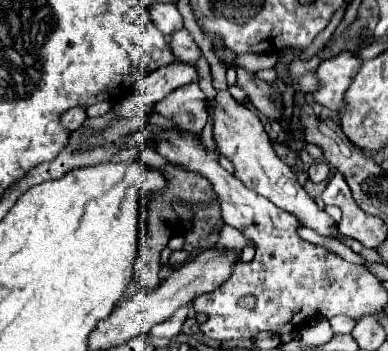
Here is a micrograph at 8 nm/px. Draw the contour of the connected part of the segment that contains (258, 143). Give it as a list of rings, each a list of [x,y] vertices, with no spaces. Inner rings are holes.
[[[227,91],[217,93],[217,101],[215,101],[215,107],[211,109],[211,113],[213,113],[213,133],[215,133],[215,141],[217,141],[217,151],[221,155],[225,155],[235,165],[235,177],[247,189],[267,197],[279,209],[295,215],[301,225],[317,231],[323,237],[335,239],[337,237],[337,221],[333,221],[323,209],[317,207],[317,203],[299,185],[293,169],[277,157],[259,117],[253,111],[249,111],[245,105],[237,105],[237,101]]]

